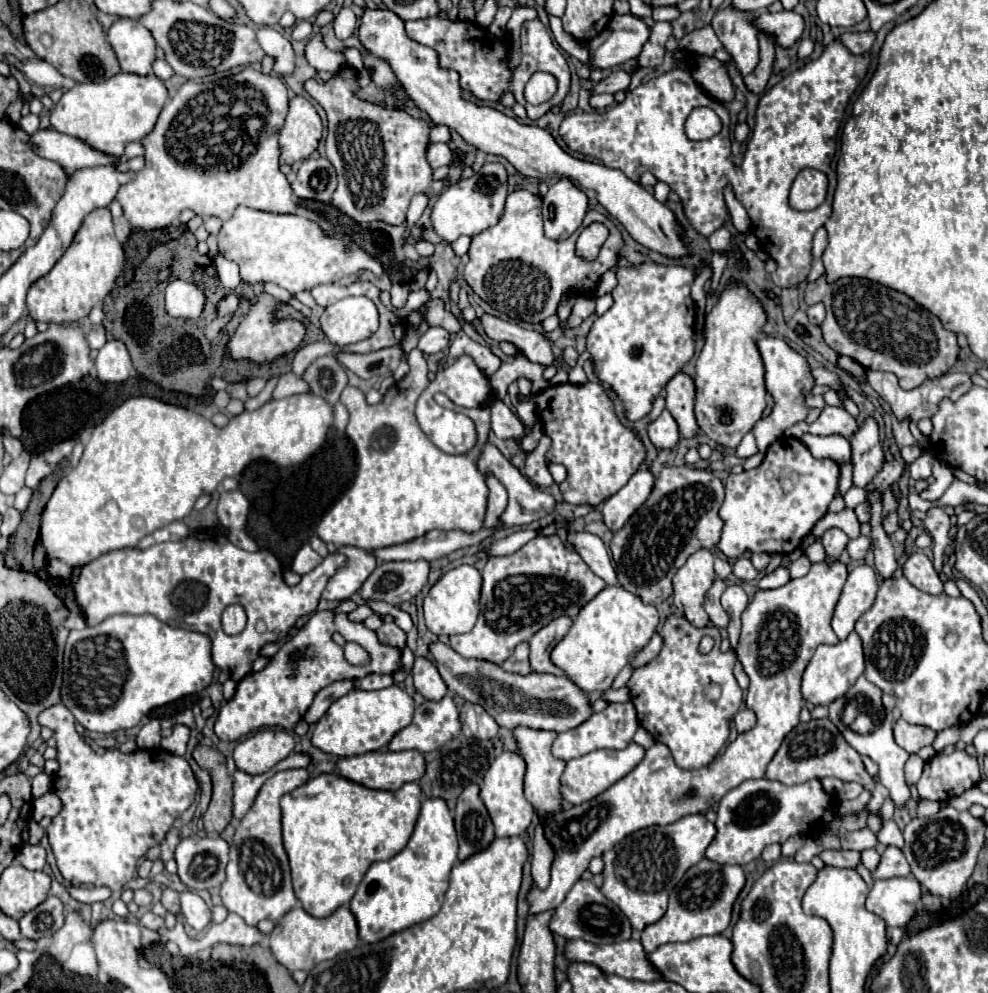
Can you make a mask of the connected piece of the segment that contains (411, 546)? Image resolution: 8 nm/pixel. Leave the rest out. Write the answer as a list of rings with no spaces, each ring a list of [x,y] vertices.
[[[480,529],[478,533],[462,533],[462,531],[430,531],[424,537],[418,537],[404,545],[376,549],[374,555],[382,561],[418,561],[418,559],[440,559],[460,547],[476,545],[486,539],[492,529]]]

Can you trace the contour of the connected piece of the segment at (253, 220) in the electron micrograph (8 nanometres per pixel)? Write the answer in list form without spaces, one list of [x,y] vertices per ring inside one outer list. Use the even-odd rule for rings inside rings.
[[[240,205],[232,219],[228,219],[218,233],[220,253],[236,261],[240,275],[248,283],[276,283],[290,293],[300,293],[322,283],[336,283],[346,275],[358,271],[382,273],[382,265],[370,257],[364,249],[350,243],[346,237],[330,237],[320,225],[302,215],[280,215],[268,211],[256,211]]]

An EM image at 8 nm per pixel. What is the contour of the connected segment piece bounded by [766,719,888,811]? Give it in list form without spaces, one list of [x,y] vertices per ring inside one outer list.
[[[812,719],[808,723],[798,723],[782,741],[780,749],[776,751],[774,759],[768,763],[766,769],[766,777],[768,779],[776,779],[784,785],[796,785],[796,783],[804,783],[812,777],[824,779],[824,777],[838,777],[842,781],[858,781],[862,783],[866,789],[872,791],[872,799],[868,803],[870,811],[878,811],[884,803],[884,799],[888,797],[888,791],[884,785],[874,783],[872,777],[866,773],[862,759],[858,755],[856,749],[852,749],[844,737],[840,735],[840,731],[832,725],[830,719]]]

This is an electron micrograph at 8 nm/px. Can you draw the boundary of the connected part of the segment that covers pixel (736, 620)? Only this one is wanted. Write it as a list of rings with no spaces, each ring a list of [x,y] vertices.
[[[728,585],[726,591],[722,593],[722,607],[726,609],[728,617],[730,617],[730,625],[728,625],[728,641],[730,641],[730,649],[736,649],[738,645],[738,635],[740,635],[740,615],[748,605],[748,595],[744,593],[744,589],[740,585]]]

